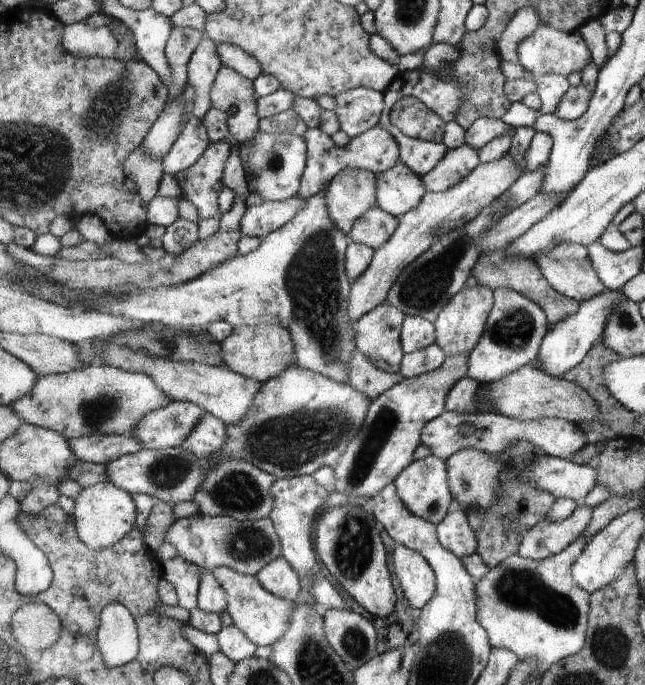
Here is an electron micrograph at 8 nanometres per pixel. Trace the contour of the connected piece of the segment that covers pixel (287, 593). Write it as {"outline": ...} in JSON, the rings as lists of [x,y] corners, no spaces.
{"outline":[[[283,555],[279,560],[269,562],[257,574],[257,577],[269,592],[275,593],[275,596],[283,597],[294,603],[300,601],[302,592],[301,578]]]}

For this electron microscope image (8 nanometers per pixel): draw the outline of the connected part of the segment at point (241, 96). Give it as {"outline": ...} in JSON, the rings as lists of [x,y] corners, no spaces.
{"outline":[[[223,67],[210,94],[212,106],[225,112],[232,143],[242,147],[260,131],[257,93],[252,80]]]}

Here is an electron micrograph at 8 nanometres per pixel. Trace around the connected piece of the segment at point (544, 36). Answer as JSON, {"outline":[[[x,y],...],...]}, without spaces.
{"outline":[[[540,24],[533,36],[529,36],[527,40],[521,42],[519,60],[529,72],[533,72],[537,76],[557,74],[557,76],[567,78],[573,73],[582,76],[592,58],[591,50],[589,50],[589,46],[587,46],[587,42],[579,30],[567,34],[567,32],[555,30],[551,24]]]}

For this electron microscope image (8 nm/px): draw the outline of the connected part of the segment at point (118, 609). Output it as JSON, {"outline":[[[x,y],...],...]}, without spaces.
{"outline":[[[121,603],[107,606],[101,613],[98,645],[105,664],[123,666],[132,663],[140,651],[140,636],[133,613]]]}

